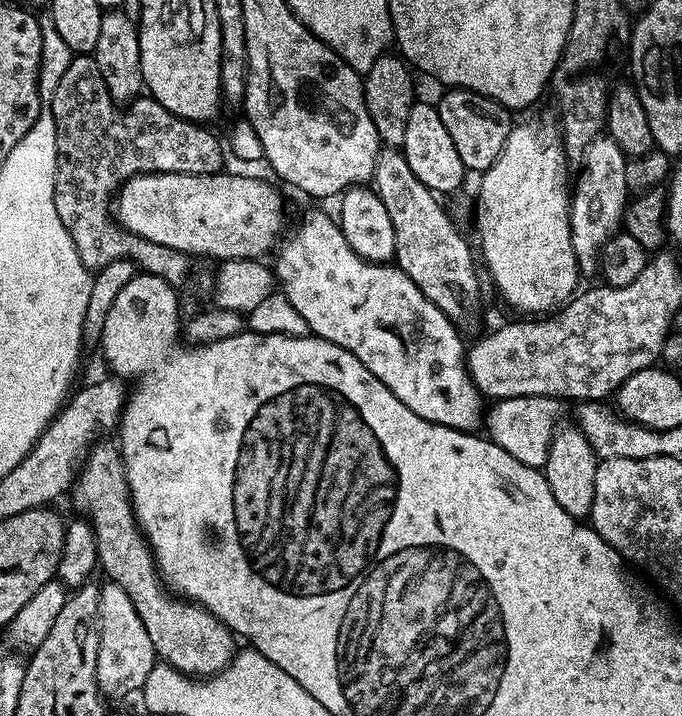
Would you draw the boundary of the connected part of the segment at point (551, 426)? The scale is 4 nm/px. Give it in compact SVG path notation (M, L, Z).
M519 396L495 401L491 405L493 408L489 407L486 412L487 439L502 446L502 450L518 458L518 462L543 469L552 445L552 433L558 427L556 415L560 412L560 404L561 401L554 396Z

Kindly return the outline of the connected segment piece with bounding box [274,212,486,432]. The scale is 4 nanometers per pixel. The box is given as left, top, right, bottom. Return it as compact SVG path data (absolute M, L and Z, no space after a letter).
M306 213L290 236L291 232L275 253L274 275L284 297L298 310L298 314L302 314L302 318L306 318L309 333L334 342L354 354L354 358L358 358L358 362L362 362L370 374L377 376L411 412L423 420L457 428L459 432L479 429L476 427L479 424L481 427L486 408L480 405L480 392L468 377L466 344L460 341L456 333L457 325L448 319L448 315L438 310L434 302L427 300L401 268L388 262L370 264L354 254L339 223L333 217L331 220L326 213Z

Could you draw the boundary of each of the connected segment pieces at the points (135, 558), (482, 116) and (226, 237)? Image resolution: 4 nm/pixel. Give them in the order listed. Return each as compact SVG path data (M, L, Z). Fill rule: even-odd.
M115 443L99 444L95 445L96 453L92 452L83 461L82 471L74 484L77 502L92 515L90 524L94 529L99 567L104 568L111 583L122 586L126 594L130 594L134 608L142 618L142 626L146 626L146 634L150 634L150 642L161 661L197 678L216 675L231 663L235 655L235 635L215 614L198 603L173 594L166 587L152 548L136 522L132 492L128 489L119 447Z
M449 87L445 92L448 93L436 104L442 126L446 126L446 131L450 133L465 169L469 173L482 174L494 166L498 154L502 154L502 146L506 146L506 138L514 127L513 113L494 98L472 92L469 88Z
M227 170L215 174L145 172L130 176L115 193L114 216L120 227L133 232L135 236L170 246L179 252L187 252L192 258L214 256L218 262L267 257L267 252L271 253L285 235L284 200L279 190L256 176L231 176Z

